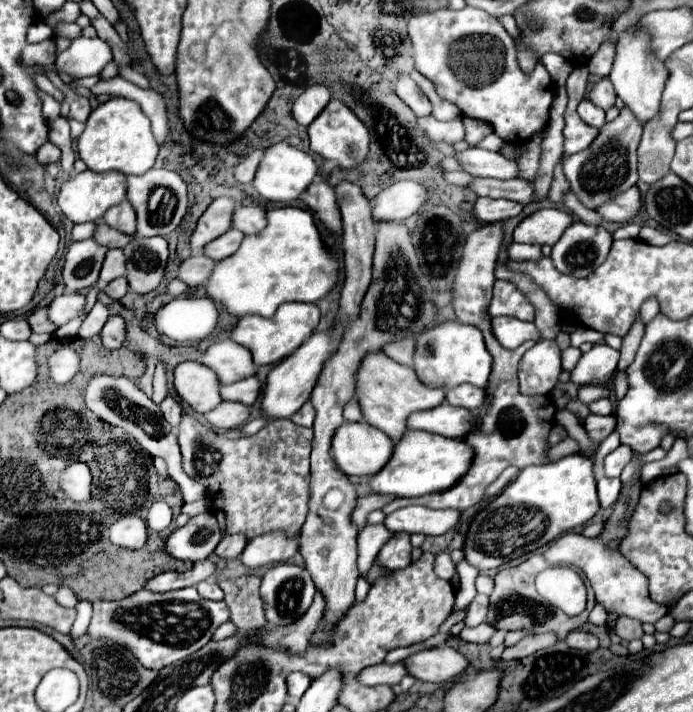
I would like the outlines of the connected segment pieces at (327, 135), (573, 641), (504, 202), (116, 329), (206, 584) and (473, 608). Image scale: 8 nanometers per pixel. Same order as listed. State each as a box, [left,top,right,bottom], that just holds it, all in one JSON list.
[[308,99,370,169],[566,631,598,651],[472,197,522,223],[102,315,126,349],[196,581,225,601],[464,595,488,627]]

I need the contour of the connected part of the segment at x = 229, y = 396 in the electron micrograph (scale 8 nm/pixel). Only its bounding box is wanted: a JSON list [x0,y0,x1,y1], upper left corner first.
[222,377,262,405]

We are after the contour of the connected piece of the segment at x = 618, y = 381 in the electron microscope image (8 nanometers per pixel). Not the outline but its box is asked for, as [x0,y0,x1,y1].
[614,371,628,401]

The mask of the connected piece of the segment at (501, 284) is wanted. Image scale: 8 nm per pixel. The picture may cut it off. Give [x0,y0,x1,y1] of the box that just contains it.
[488,281,534,322]

